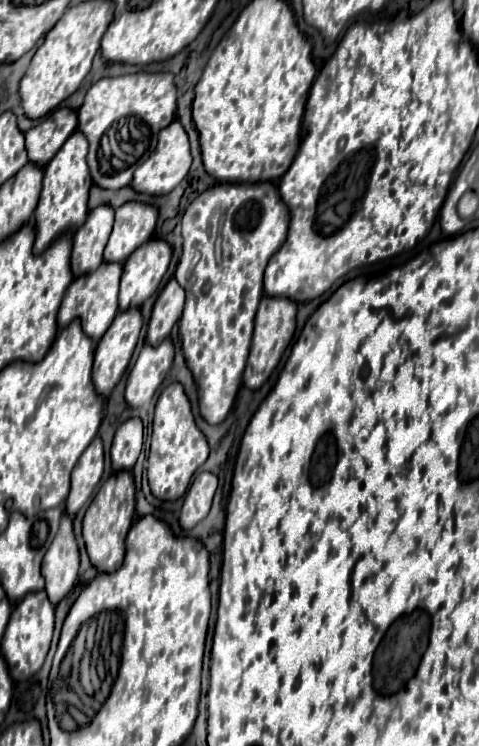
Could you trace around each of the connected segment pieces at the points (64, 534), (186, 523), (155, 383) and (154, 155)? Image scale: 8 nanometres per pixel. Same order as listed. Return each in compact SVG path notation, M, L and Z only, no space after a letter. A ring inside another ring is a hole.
M67 512L61 516L59 530L45 552L41 574L45 576L45 592L51 604L57 604L71 592L79 572L79 548L73 534L73 524Z
M199 472L185 494L179 524L183 530L193 528L199 520L203 520L211 508L213 494L217 490L217 476L211 472Z
M165 338L159 346L145 344L137 356L135 366L127 376L125 386L127 404L133 408L147 404L155 396L171 364L173 364L173 342L169 338Z
M173 120L167 128L163 128L159 132L159 142L157 142L155 152L151 152L151 156L143 164L137 166L131 186L137 192L147 192L151 196L155 196L155 194L167 194L167 192L171 192L185 178L185 174L189 172L189 168L191 168L189 138L187 138L187 132L181 126L181 122Z

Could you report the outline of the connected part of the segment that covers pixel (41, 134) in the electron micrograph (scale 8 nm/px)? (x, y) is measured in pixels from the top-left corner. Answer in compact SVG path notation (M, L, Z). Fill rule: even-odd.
M71 108L53 110L37 126L25 132L29 160L39 166L45 166L61 148L61 144L75 132L75 128L77 128L75 110Z

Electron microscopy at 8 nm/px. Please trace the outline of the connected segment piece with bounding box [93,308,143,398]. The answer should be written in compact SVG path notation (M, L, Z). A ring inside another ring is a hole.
M129 308L125 312L117 312L115 320L97 342L95 348L95 364L93 364L93 384L97 392L105 398L113 390L113 386L123 376L133 348L137 344L141 332L141 312L139 308Z

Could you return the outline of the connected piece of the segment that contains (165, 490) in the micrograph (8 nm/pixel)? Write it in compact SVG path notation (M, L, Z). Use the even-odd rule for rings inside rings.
M171 382L167 388L163 388L155 404L155 416L153 416L153 434L147 458L149 462L147 478L153 496L161 500L181 498L191 482L191 476L207 460L207 456L209 456L209 444L205 434L197 428L193 420L191 402L185 394L185 388L181 382Z

